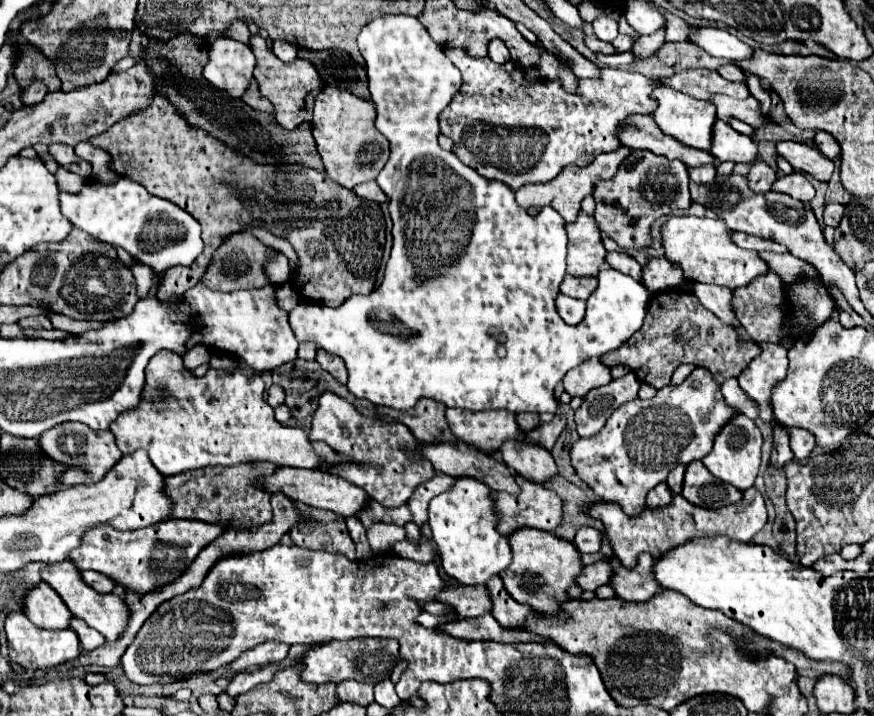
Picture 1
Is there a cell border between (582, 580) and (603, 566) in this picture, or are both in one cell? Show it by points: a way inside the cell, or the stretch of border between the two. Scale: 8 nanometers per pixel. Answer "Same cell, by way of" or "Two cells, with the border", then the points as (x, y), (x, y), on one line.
Same cell, by way of (584, 581)

